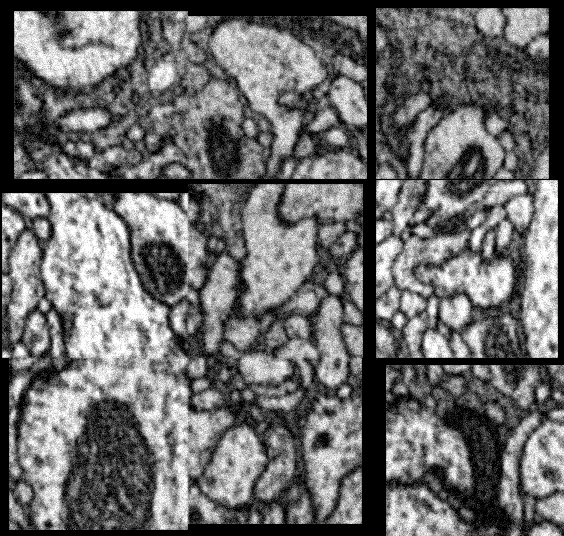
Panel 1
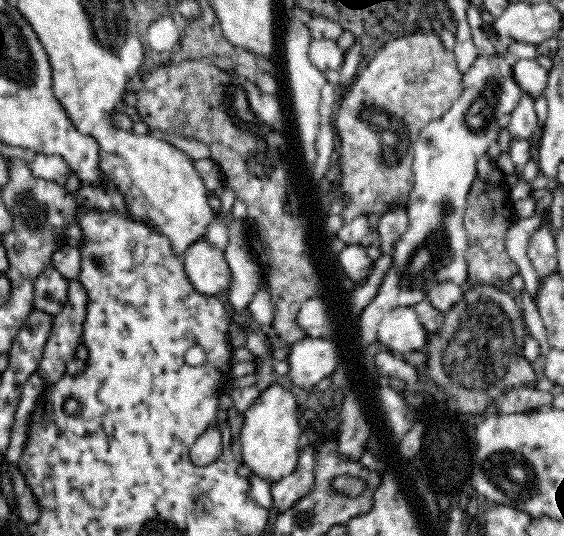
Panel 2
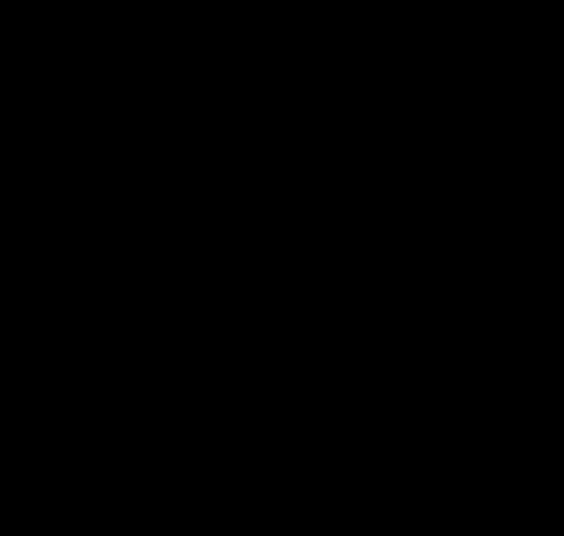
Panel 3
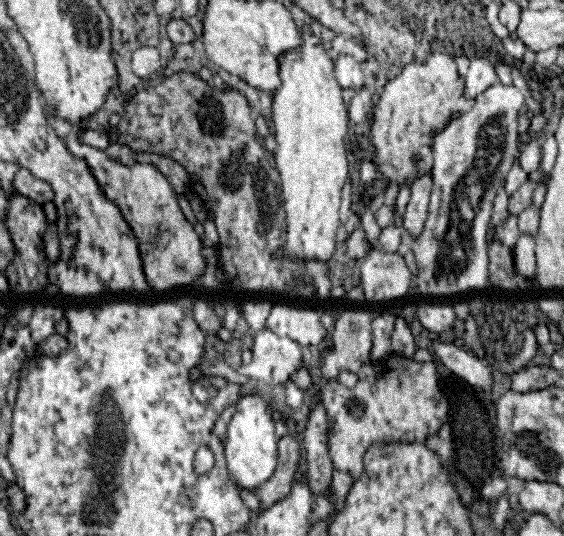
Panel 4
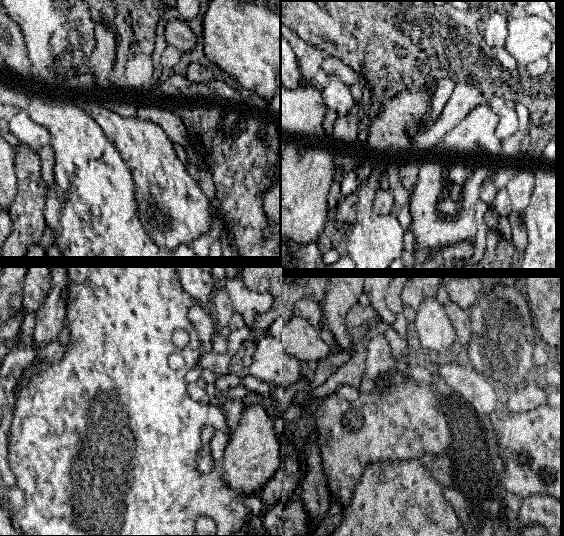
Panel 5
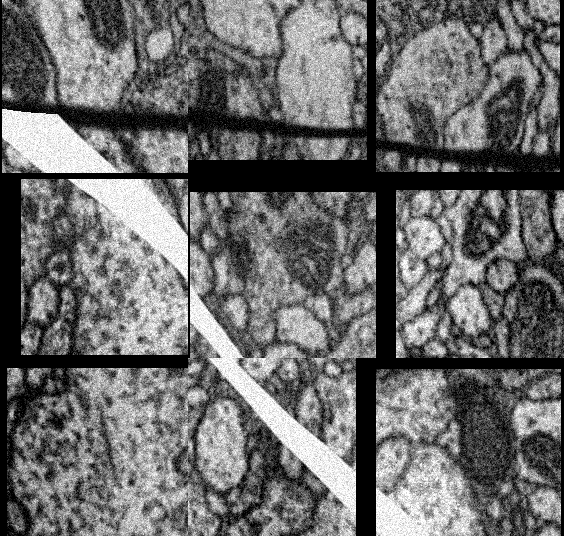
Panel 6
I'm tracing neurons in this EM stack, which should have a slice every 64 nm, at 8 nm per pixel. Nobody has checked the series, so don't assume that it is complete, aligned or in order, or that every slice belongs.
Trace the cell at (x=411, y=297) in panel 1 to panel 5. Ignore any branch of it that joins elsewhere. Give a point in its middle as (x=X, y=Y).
(x=422, y=285)

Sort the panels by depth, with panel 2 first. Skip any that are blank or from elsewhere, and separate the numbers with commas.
2, 6, 4, 5, 1

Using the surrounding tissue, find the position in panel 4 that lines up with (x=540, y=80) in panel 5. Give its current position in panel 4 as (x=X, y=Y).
(x=554, y=66)

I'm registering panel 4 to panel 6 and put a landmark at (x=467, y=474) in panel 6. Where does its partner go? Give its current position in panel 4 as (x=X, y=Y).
(x=456, y=469)

